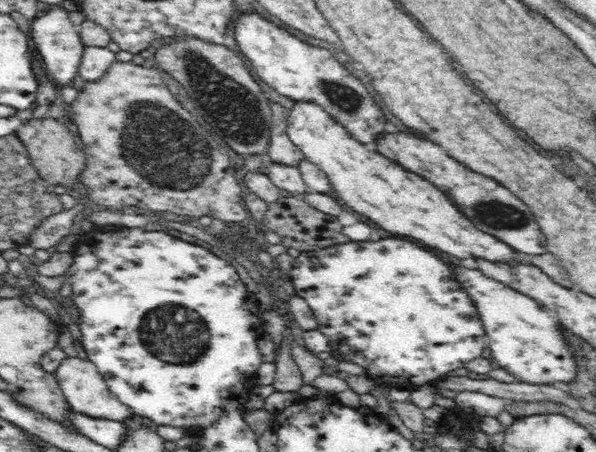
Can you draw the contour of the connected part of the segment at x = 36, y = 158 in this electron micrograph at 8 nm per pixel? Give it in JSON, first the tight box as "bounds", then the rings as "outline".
{"bounds":[17,118,87,192],"outline":[[[53,118],[23,122],[23,128],[19,128],[17,136],[27,148],[31,164],[37,168],[39,176],[49,182],[49,186],[65,186],[67,190],[77,192],[81,192],[81,188],[87,188],[83,182],[83,174],[87,170],[87,156],[81,148],[77,148],[71,132],[63,124]]]}

